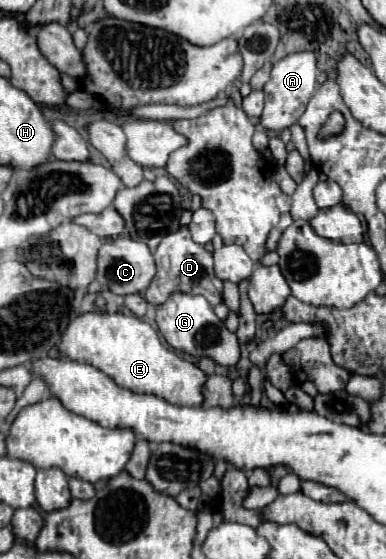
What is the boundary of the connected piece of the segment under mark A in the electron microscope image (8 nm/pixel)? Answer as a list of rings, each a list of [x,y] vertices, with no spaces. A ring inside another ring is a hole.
[[[294,52],[294,54],[288,54],[286,58],[282,58],[280,62],[276,62],[268,84],[264,86],[266,106],[260,116],[260,124],[266,130],[274,130],[274,132],[280,132],[280,130],[296,124],[298,118],[304,114],[304,108],[316,90],[316,74],[318,74],[316,56],[312,52]]]

